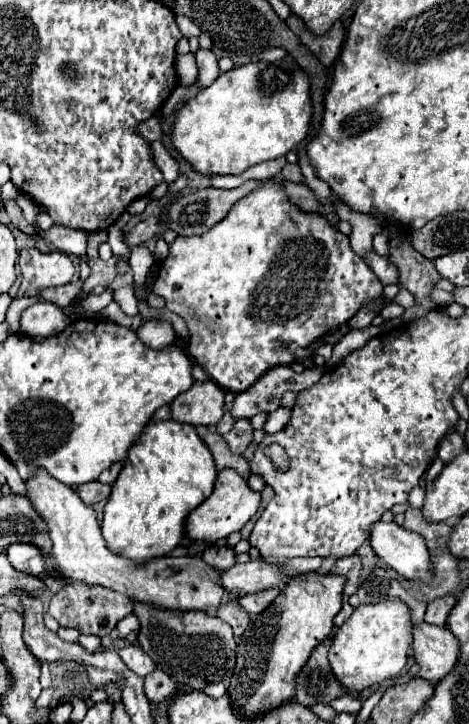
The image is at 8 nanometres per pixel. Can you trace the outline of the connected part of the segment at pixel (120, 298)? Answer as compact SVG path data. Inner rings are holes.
M132 287L116 289L116 291L114 291L114 301L118 301L120 309L122 309L128 317L138 315L138 305L136 305L136 297L134 297L134 289L132 289Z

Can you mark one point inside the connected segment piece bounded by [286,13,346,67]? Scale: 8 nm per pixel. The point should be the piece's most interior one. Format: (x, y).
(326, 47)

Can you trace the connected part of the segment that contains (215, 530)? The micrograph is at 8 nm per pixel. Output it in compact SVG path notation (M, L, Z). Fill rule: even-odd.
M222 469L218 473L214 493L198 509L192 511L192 517L188 517L188 523L186 523L188 537L198 541L226 539L230 533L240 531L256 515L260 503L262 503L262 495L250 489L248 481L240 477L240 473L234 473L234 469Z

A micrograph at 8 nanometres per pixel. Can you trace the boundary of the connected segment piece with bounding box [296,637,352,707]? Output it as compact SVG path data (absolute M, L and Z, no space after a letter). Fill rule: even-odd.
M328 637L324 643L320 643L308 663L304 665L302 673L298 675L298 687L296 687L296 701L304 707L322 703L328 705L334 699L340 699L344 695L352 695L348 689L332 677L332 669L328 665L328 649L332 647L332 637Z

